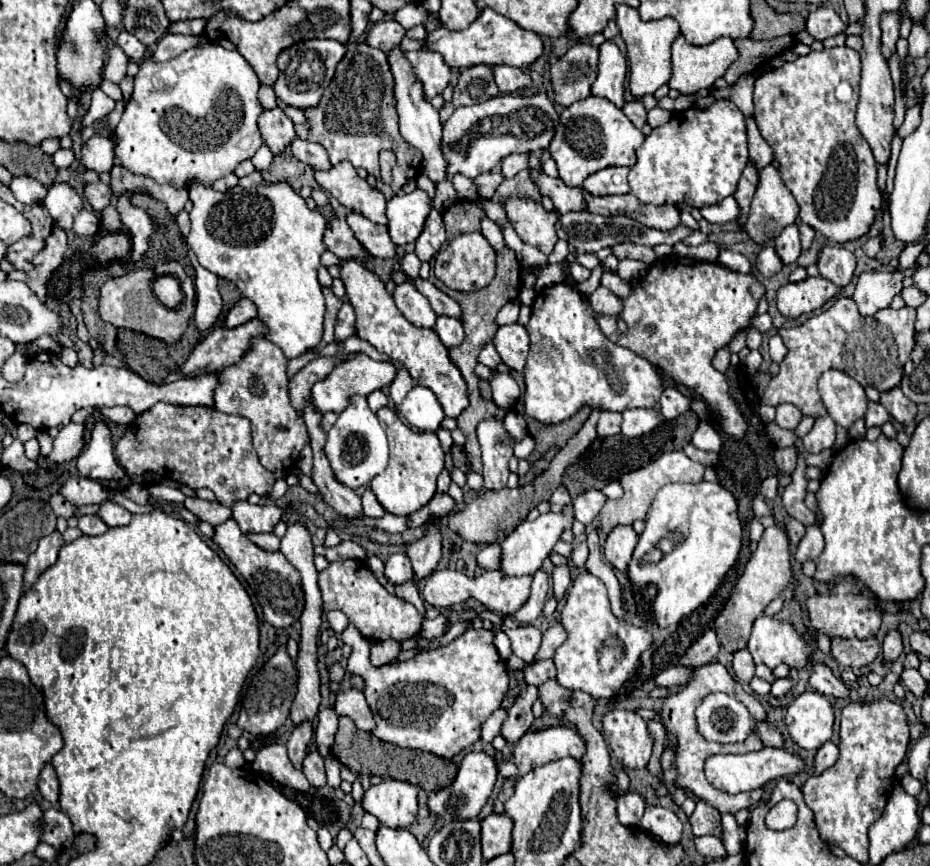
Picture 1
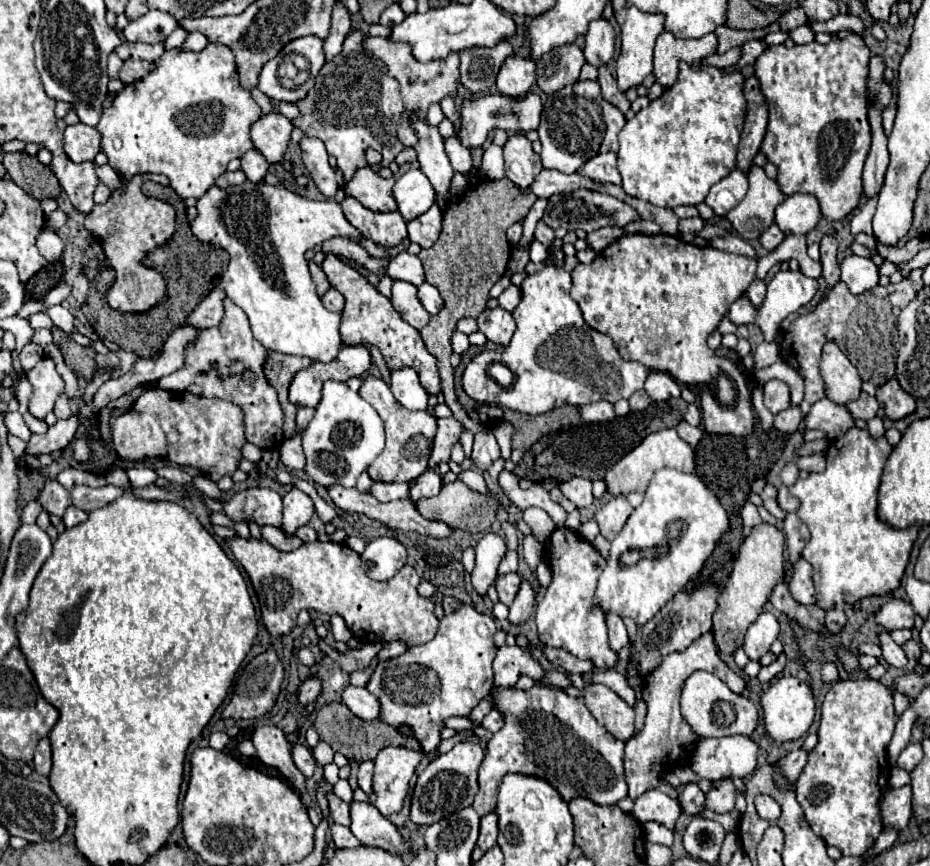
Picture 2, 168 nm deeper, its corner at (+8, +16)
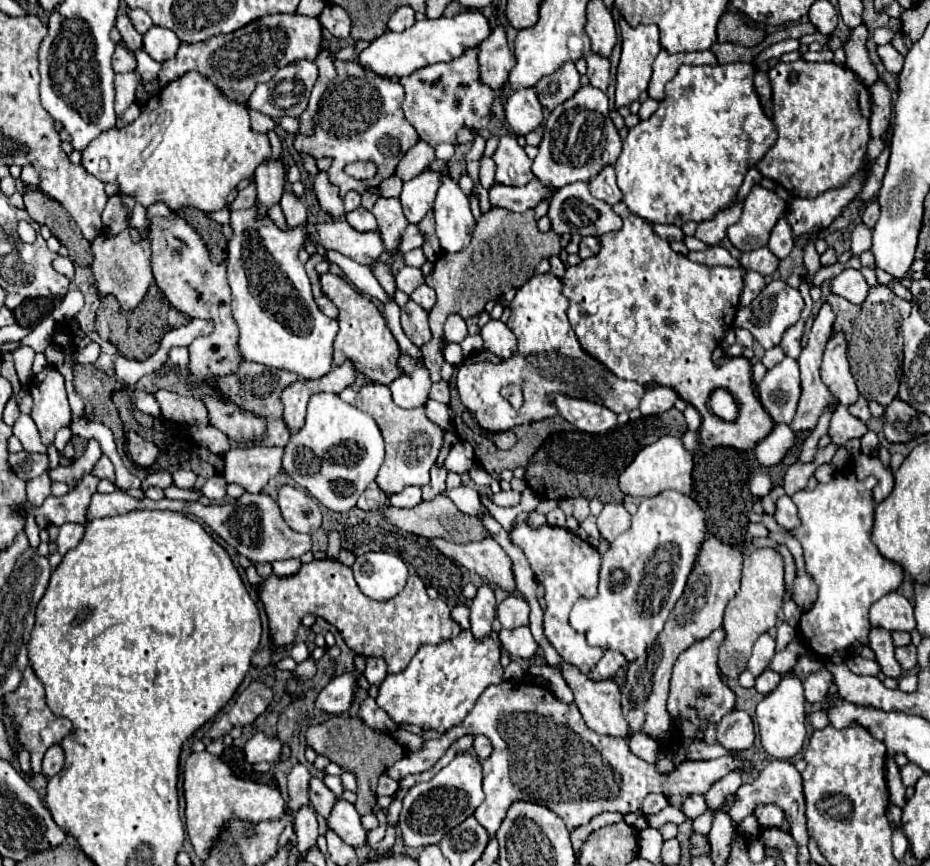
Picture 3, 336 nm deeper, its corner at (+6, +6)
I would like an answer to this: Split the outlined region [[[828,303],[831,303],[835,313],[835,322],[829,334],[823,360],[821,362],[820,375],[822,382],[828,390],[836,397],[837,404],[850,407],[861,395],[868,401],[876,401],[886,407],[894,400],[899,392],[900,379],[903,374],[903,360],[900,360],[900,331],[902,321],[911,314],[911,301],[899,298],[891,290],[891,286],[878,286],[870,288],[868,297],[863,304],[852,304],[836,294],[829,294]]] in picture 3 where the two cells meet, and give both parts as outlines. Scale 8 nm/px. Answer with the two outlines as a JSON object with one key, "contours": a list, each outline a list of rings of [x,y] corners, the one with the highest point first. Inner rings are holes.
{"contours":[[[[878,283],[878,286],[870,288],[868,297],[863,304],[852,304],[836,294],[829,294],[827,297],[828,303],[831,303],[835,313],[835,322],[829,337],[833,337],[838,333],[845,335],[847,342],[847,360],[850,366],[850,371],[858,388],[858,393],[864,396],[868,401],[876,401],[883,407],[886,407],[894,400],[894,397],[899,392],[900,379],[903,374],[903,360],[900,360],[900,331],[902,321],[911,314],[911,301],[904,298],[899,298],[891,290],[891,286],[884,286]]],[[[842,333],[829,337],[823,353],[820,375],[823,384],[836,397],[837,404],[850,407],[861,396],[850,371],[847,342]]]]}

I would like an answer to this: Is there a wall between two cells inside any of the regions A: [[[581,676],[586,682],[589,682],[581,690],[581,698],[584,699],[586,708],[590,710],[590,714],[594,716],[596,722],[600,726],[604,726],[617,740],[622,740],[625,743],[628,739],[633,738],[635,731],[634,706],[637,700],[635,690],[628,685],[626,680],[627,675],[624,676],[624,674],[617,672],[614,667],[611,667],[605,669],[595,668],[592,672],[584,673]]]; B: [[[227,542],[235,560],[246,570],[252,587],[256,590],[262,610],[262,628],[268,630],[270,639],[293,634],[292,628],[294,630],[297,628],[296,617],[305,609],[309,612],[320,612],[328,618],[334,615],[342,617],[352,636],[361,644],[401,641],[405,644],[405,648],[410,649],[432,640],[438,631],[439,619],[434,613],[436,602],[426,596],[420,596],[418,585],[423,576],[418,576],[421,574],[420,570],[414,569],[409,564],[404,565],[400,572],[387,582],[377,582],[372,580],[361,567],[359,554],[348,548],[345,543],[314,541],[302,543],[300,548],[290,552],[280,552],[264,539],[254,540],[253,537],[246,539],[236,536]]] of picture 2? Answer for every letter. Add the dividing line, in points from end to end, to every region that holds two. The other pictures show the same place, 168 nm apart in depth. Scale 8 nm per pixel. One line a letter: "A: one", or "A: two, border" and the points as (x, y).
A: two, border (589, 683), (597, 682), (607, 685), (633, 707)
B: one

